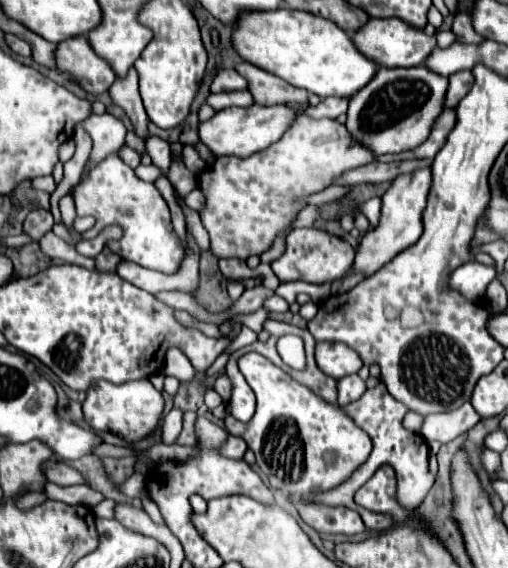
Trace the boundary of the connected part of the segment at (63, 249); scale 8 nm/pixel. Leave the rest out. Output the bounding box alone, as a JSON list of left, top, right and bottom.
[39,234,95,268]

